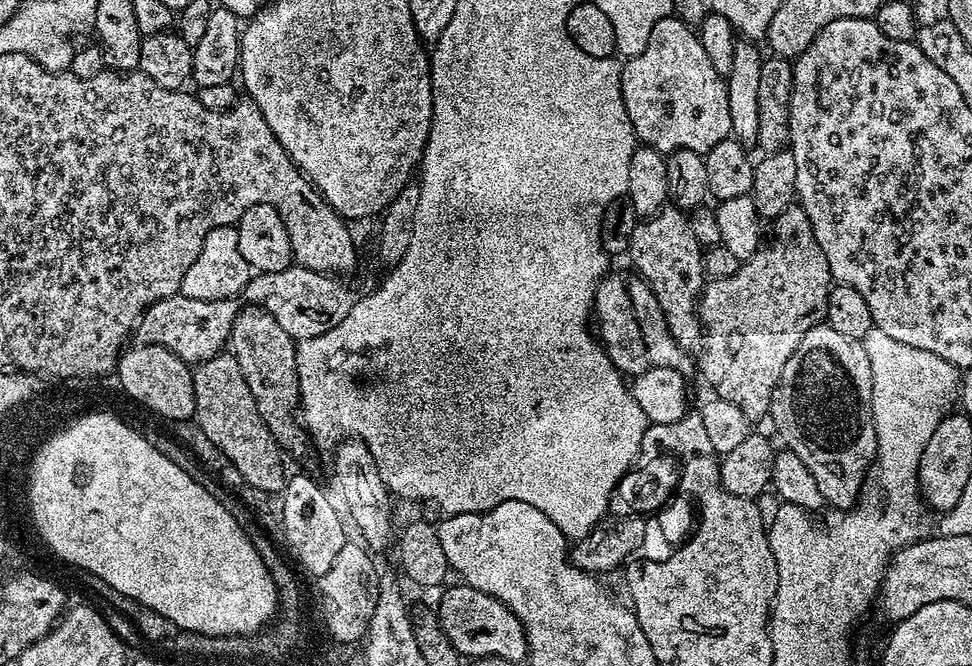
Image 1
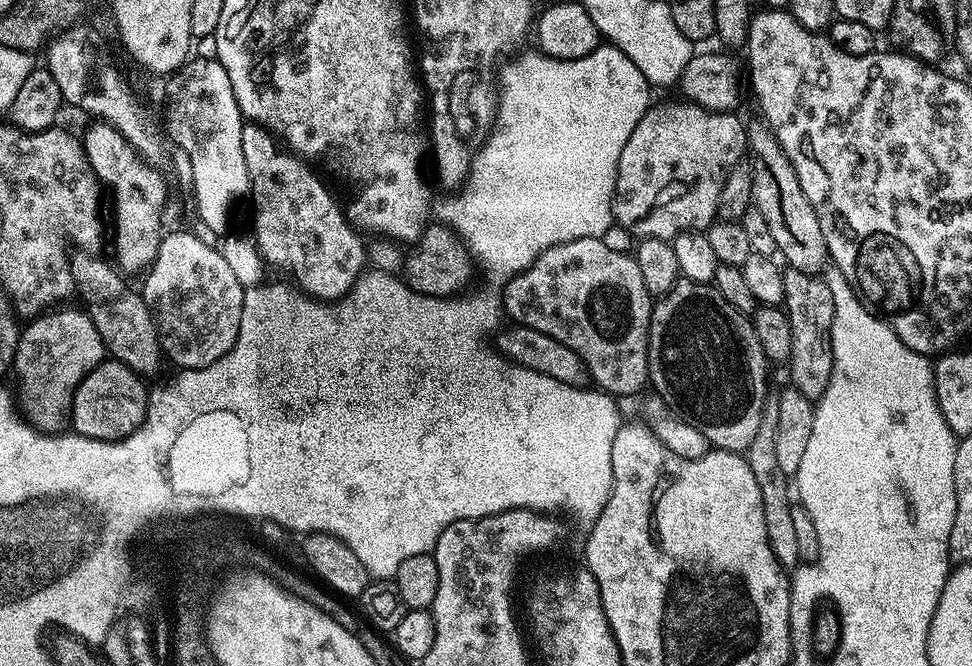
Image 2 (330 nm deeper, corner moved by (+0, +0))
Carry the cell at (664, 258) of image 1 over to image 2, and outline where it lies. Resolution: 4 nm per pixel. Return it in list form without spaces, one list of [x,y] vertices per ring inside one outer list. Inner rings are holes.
[[[681,278],[665,296],[653,303],[648,327],[648,384],[659,399],[676,403],[713,449],[720,448],[716,450],[724,454],[747,453],[762,420],[764,401],[770,396],[768,368],[770,362],[764,357],[751,319],[734,310],[712,284]]]

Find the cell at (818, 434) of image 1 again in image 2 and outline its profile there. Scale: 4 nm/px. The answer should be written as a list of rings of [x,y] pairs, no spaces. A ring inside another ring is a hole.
[[[784,268],[786,294],[783,309],[788,313],[792,335],[792,356],[786,368],[792,371],[791,387],[806,394],[814,402],[826,390],[832,373],[832,323],[834,322],[834,298],[830,298],[827,279],[798,268]]]

